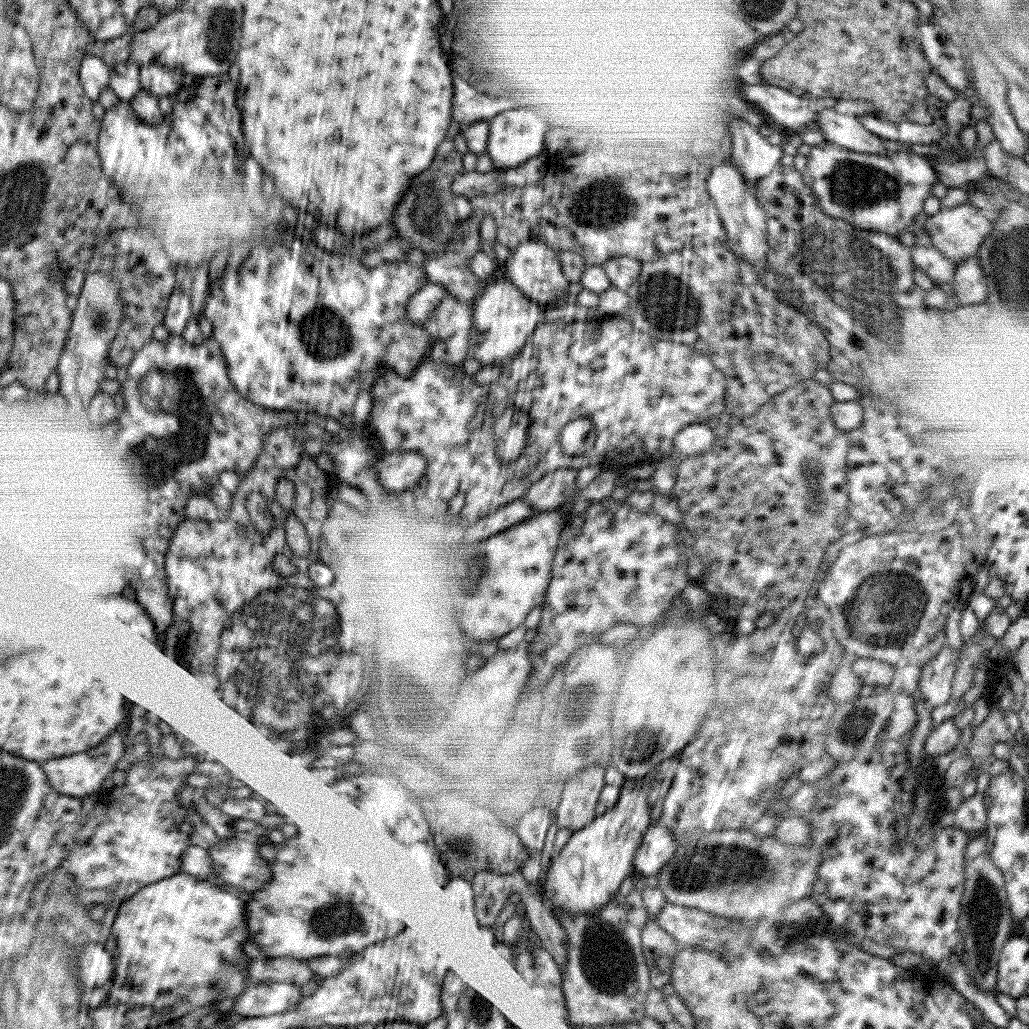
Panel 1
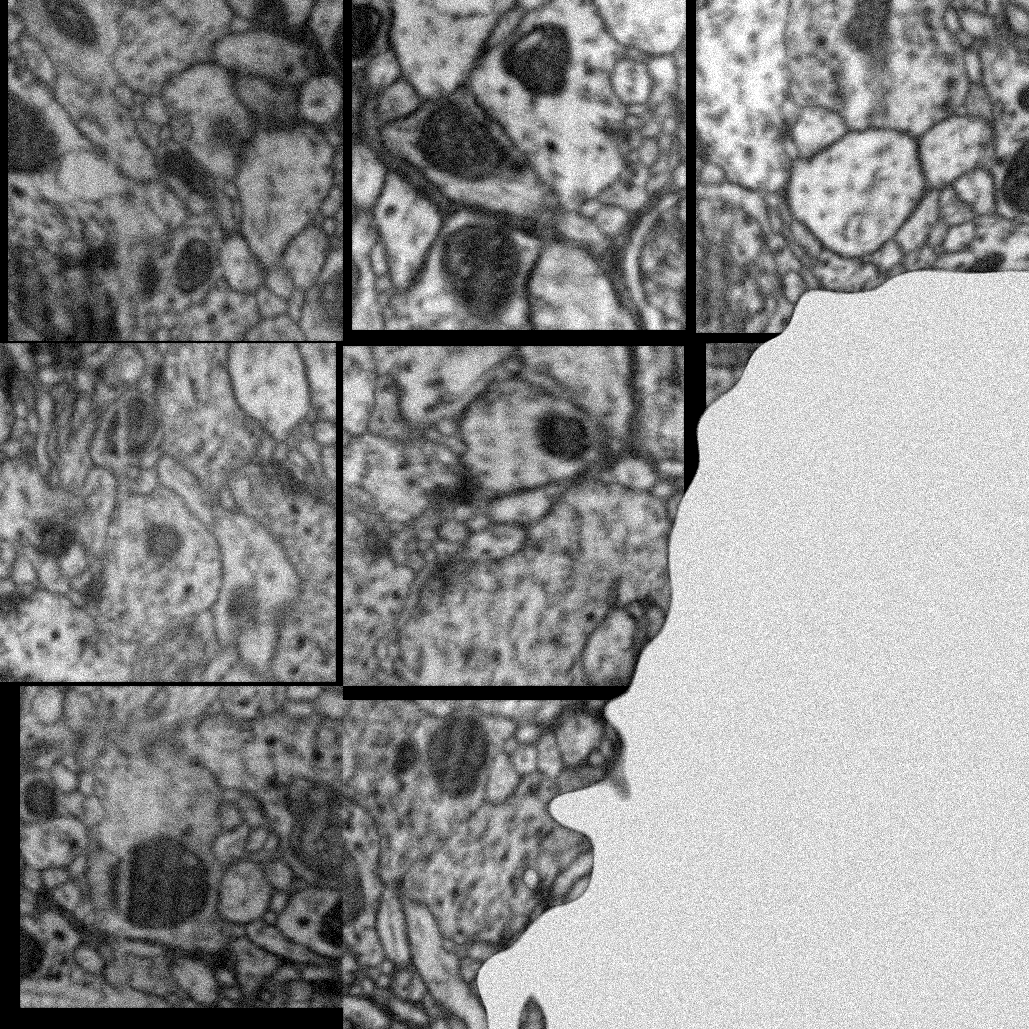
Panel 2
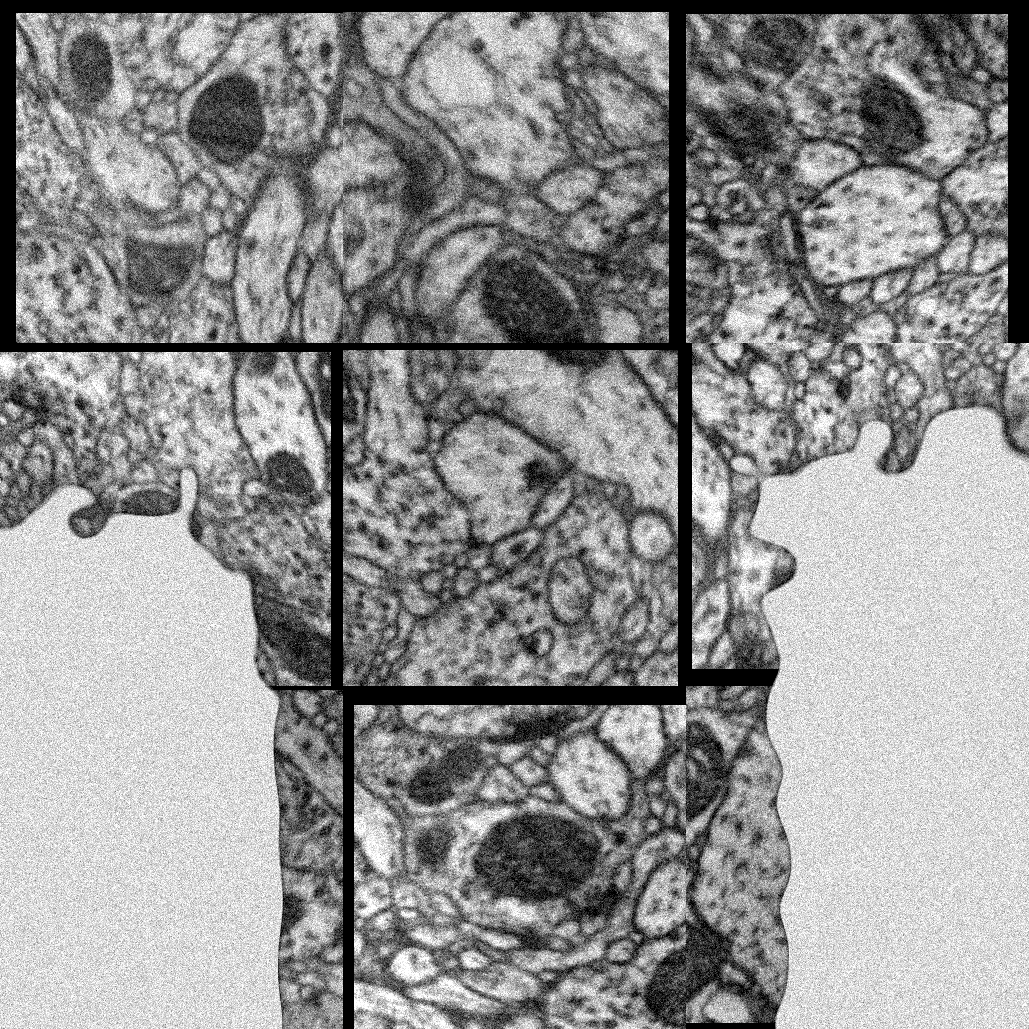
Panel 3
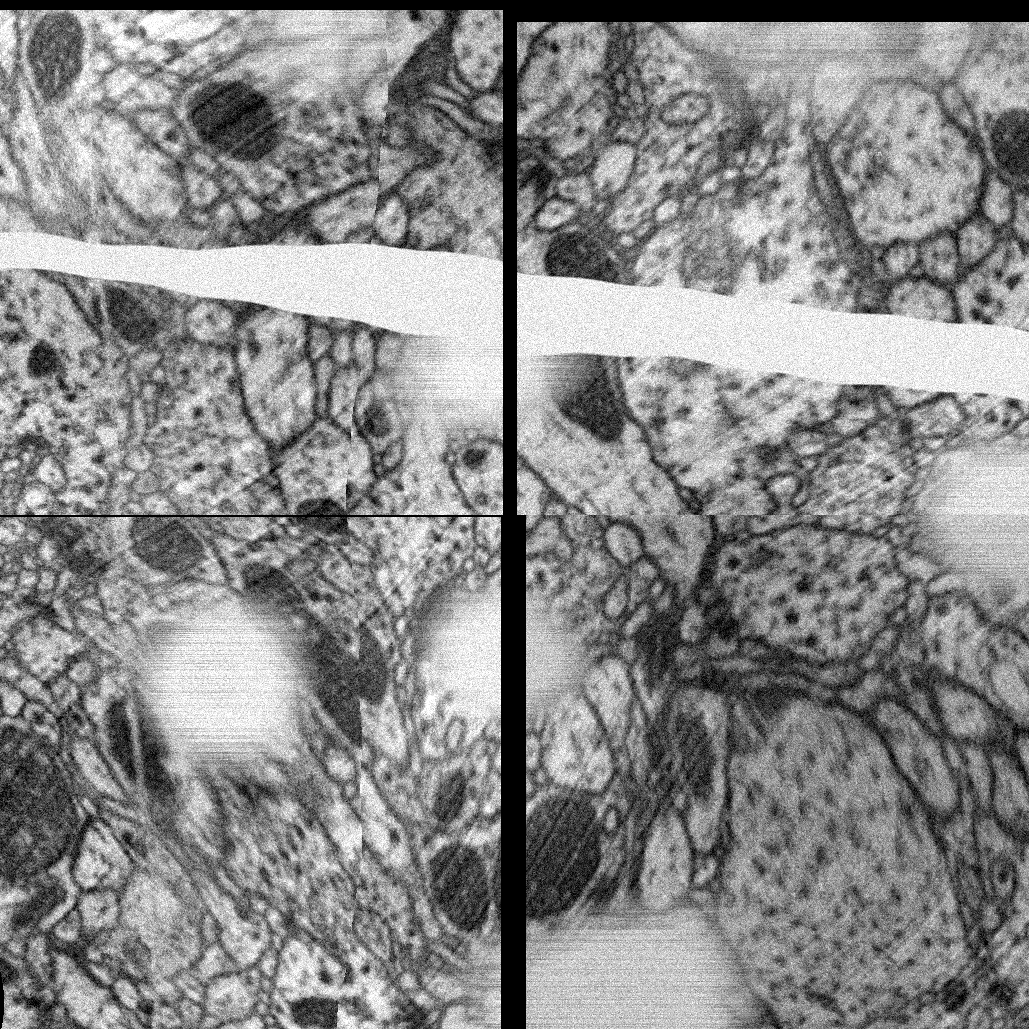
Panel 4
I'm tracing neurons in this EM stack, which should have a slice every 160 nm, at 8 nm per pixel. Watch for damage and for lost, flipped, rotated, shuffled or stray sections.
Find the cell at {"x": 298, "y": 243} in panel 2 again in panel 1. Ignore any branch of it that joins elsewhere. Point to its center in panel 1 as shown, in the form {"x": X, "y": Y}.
{"x": 575, "y": 805}

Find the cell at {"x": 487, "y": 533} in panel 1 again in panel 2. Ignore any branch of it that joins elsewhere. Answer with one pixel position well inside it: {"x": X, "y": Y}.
{"x": 524, "y": 508}

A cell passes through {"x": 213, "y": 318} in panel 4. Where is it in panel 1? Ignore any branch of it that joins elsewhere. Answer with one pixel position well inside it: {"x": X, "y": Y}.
{"x": 654, "y": 845}

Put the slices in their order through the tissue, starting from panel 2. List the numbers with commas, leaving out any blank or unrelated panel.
2, 1, 3, 4

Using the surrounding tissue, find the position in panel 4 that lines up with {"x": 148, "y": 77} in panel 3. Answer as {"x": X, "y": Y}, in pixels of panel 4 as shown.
{"x": 127, "y": 47}

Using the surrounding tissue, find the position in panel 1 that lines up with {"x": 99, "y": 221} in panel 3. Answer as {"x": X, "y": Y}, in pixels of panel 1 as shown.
{"x": 787, "y": 950}

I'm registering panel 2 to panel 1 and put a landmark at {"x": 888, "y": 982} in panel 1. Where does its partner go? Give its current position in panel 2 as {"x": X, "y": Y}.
{"x": 18, "y": 211}

